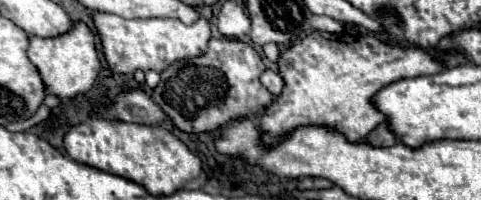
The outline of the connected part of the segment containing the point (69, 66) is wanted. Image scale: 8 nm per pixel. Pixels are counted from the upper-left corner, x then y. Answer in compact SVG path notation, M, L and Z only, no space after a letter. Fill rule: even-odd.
M76 23L66 35L60 37L52 37L52 39L30 37L28 59L36 65L46 91L60 99L88 93L94 87L94 81L100 73L100 59L96 53L94 35L84 23Z

